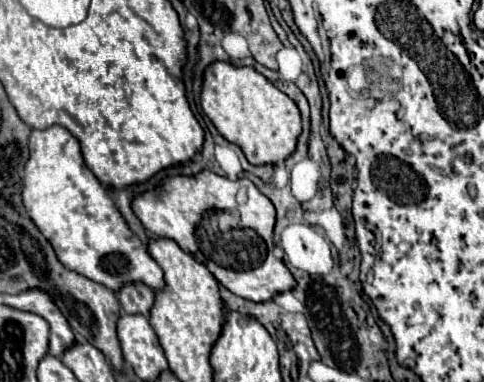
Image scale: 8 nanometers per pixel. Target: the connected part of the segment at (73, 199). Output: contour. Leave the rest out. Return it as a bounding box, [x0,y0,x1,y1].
[23,125,163,291]

